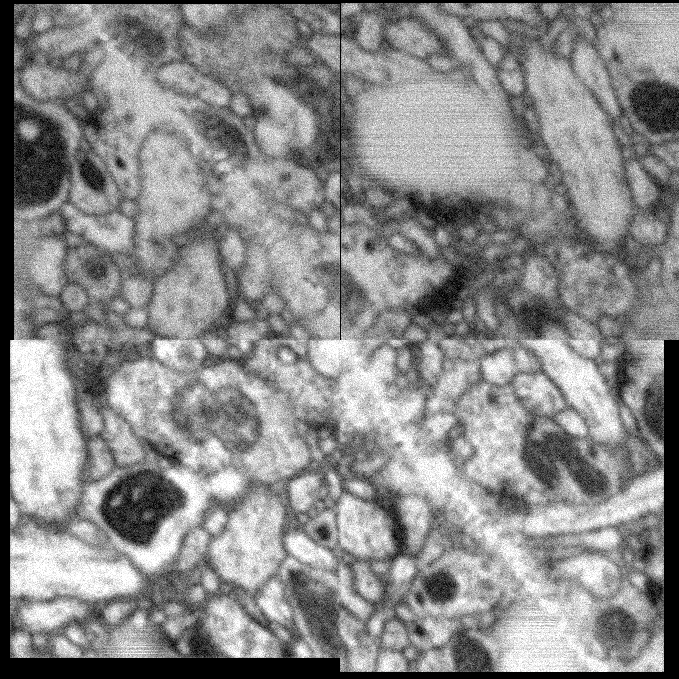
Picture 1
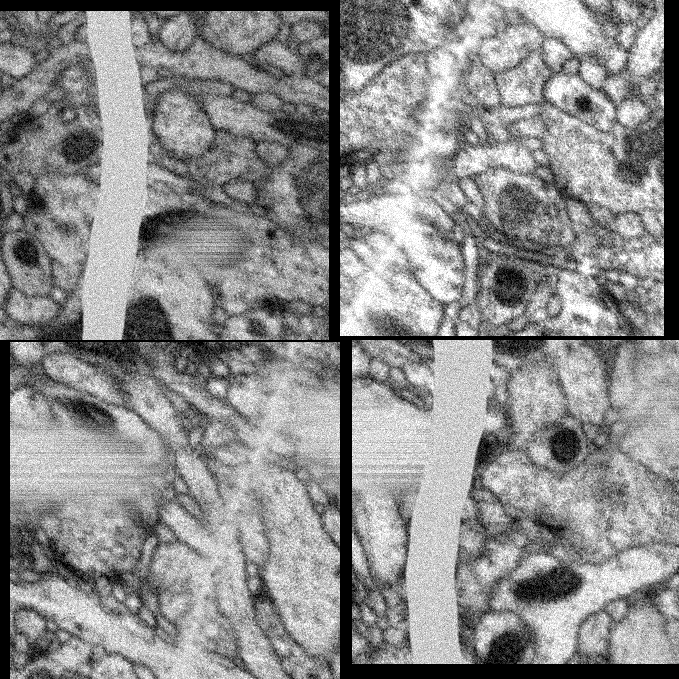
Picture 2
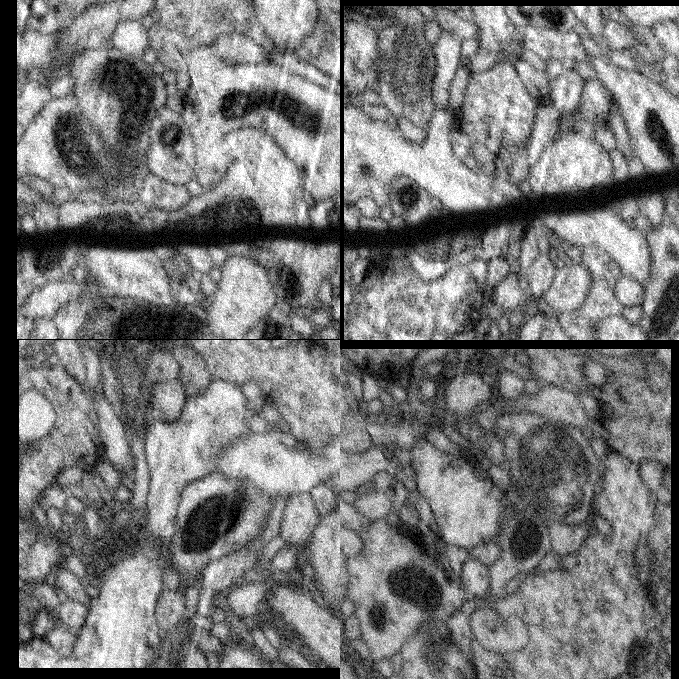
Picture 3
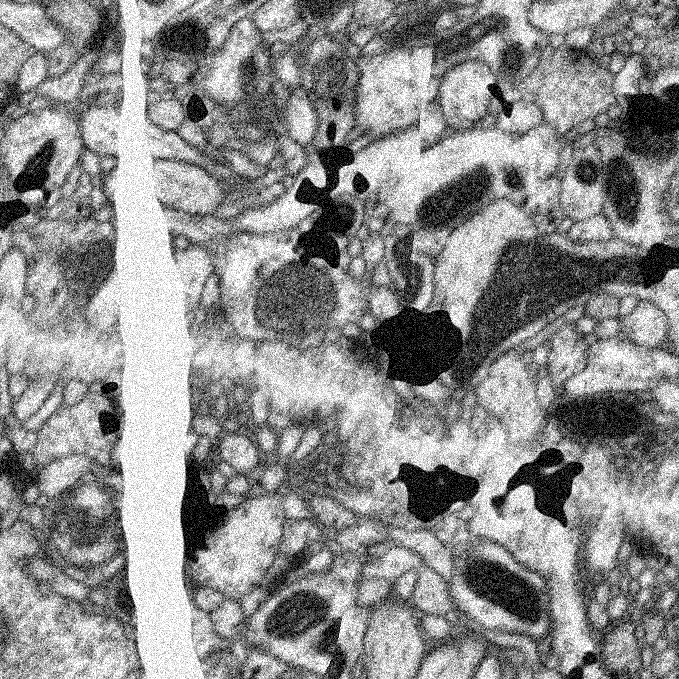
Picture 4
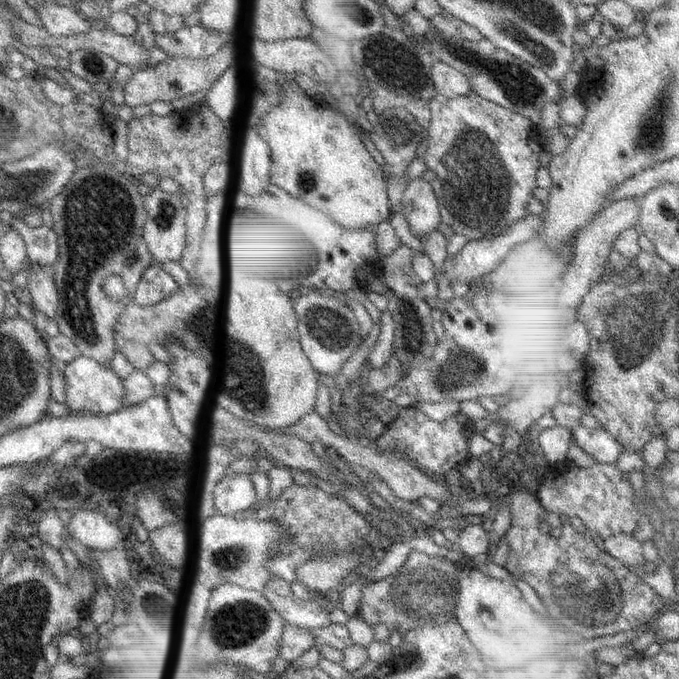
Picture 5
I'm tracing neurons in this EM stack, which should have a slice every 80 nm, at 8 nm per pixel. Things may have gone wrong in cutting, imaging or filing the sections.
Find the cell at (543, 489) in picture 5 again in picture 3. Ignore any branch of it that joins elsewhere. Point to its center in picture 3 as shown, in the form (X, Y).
(549, 365)

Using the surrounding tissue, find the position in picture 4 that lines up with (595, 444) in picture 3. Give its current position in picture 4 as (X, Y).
(45, 504)

